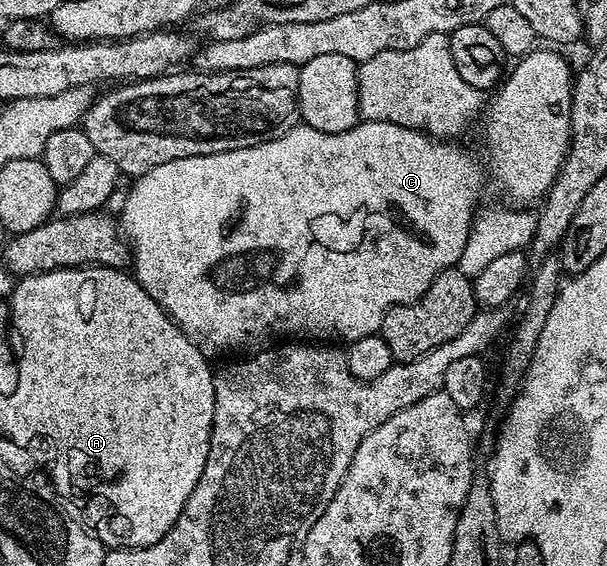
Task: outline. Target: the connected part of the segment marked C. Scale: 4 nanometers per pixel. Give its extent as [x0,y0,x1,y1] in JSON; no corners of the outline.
[119,120,478,359]

